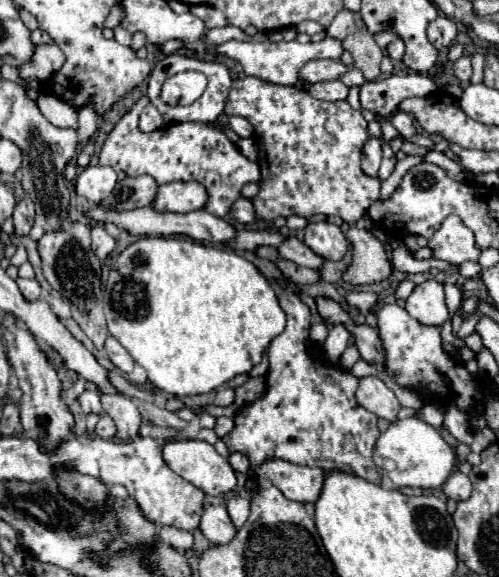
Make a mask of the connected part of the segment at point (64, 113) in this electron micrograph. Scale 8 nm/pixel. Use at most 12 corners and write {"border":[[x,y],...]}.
{"border":[[39,94],[43,116],[57,128],[77,128],[75,108]]}

